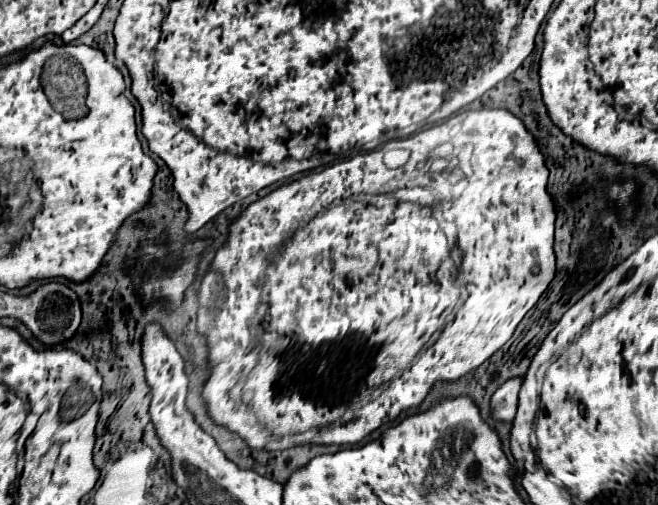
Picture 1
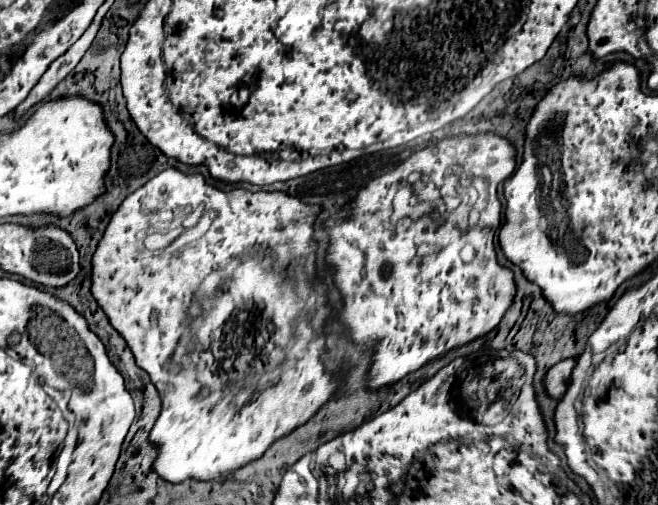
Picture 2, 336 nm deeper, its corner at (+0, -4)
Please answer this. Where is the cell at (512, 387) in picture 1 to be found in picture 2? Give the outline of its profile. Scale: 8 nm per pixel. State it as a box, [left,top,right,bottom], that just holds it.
[545,358,577,398]

